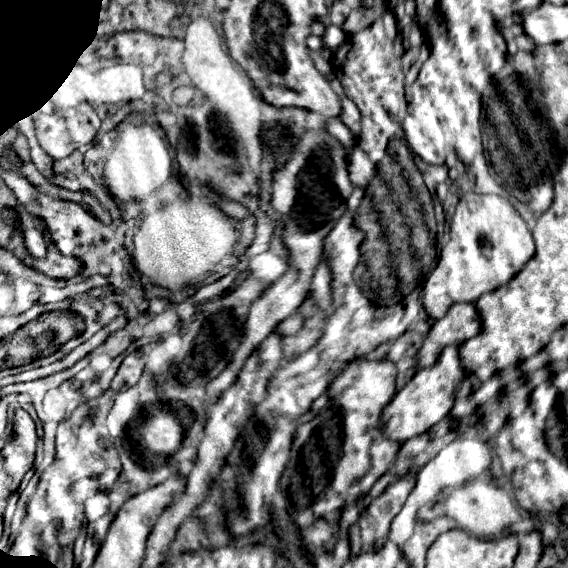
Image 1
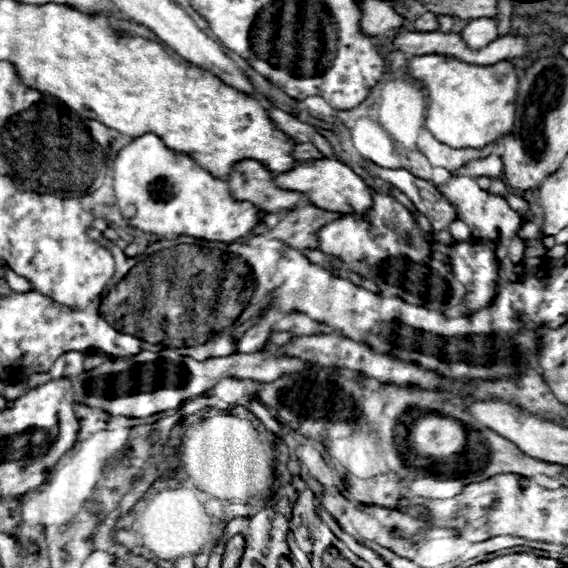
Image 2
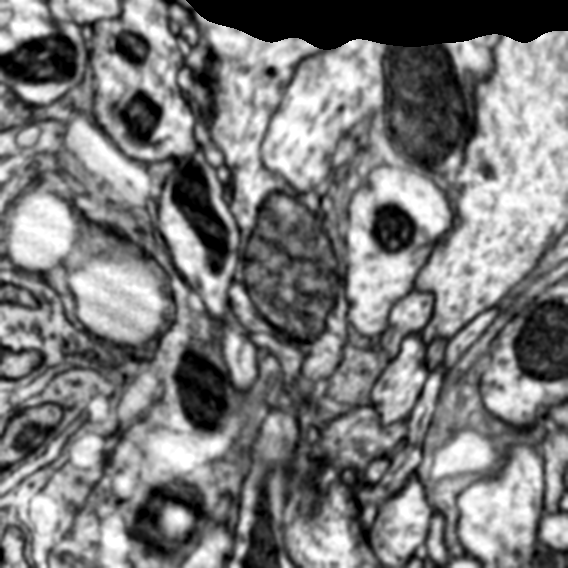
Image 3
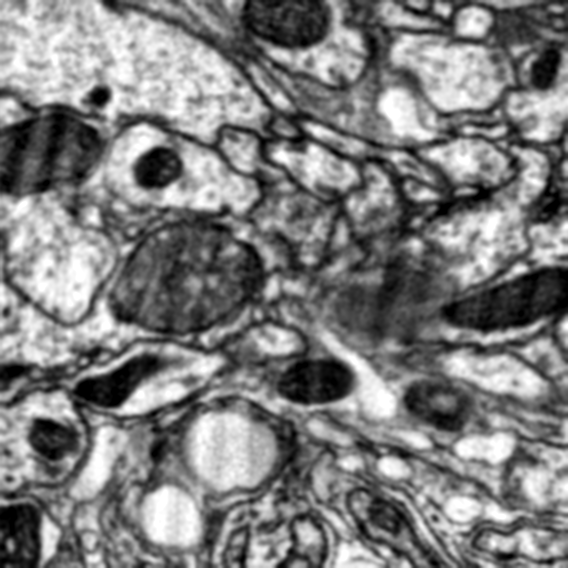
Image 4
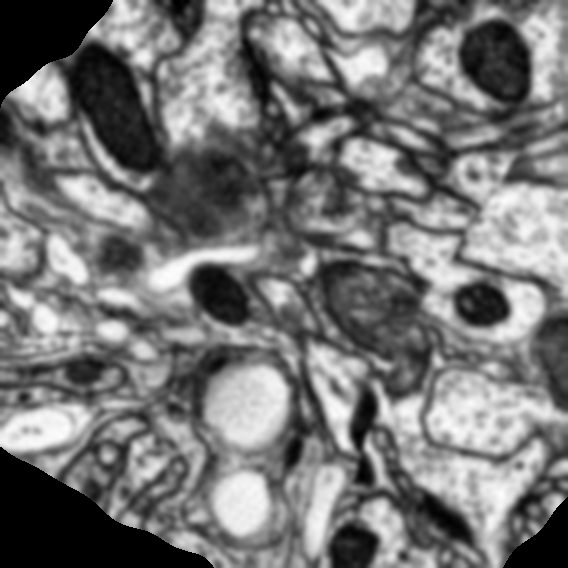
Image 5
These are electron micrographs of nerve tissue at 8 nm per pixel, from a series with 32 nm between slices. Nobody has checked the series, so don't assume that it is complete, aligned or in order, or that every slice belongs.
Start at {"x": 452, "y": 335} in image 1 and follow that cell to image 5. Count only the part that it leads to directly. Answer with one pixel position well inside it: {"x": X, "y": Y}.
{"x": 443, "y": 212}

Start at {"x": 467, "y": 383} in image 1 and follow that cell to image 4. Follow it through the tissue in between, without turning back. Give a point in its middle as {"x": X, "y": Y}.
{"x": 284, "y": 129}

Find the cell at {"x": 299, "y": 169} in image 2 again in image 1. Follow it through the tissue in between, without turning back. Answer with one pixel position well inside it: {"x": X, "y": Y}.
{"x": 427, "y": 397}

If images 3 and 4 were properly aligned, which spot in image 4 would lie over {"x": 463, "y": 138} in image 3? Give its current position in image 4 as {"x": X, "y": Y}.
{"x": 76, "y": 117}

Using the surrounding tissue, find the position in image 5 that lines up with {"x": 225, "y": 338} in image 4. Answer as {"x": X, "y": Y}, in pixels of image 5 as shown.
{"x": 315, "y": 321}

